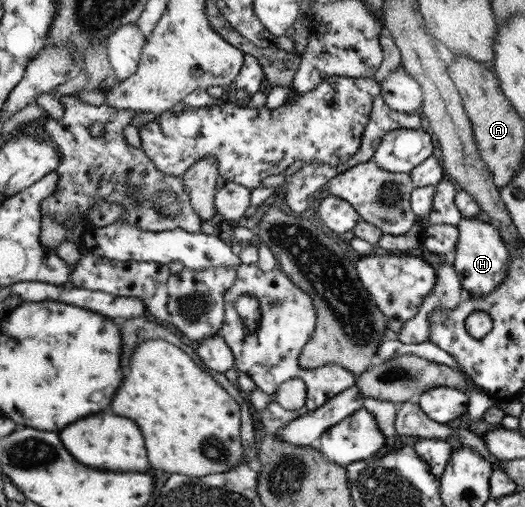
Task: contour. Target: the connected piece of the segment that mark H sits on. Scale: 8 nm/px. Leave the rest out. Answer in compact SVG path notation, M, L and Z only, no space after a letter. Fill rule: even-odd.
M462 216L457 229L458 242L451 256L451 262L459 275L459 282L463 290L473 294L473 298L481 298L492 292L505 278L509 254L507 246L496 225L481 220L479 216L473 218Z

